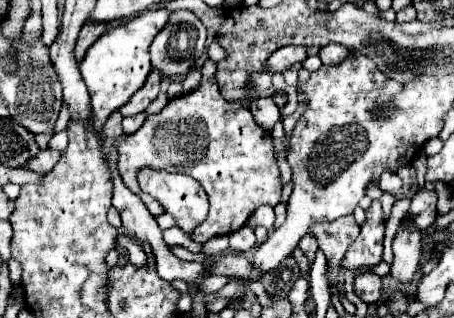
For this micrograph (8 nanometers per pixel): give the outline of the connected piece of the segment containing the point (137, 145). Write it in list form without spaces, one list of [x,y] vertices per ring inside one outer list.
[[[213,78],[199,84],[193,92],[171,100],[159,114],[149,116],[135,134],[121,138],[119,174],[125,186],[143,200],[147,210],[153,216],[159,216],[163,214],[163,206],[149,194],[141,192],[138,185],[136,176],[141,166],[183,172],[203,184],[211,208],[207,220],[191,234],[195,242],[207,242],[207,238],[213,236],[233,234],[259,206],[275,206],[281,198],[281,182],[271,134],[267,134],[253,120],[249,108],[223,100]]]

